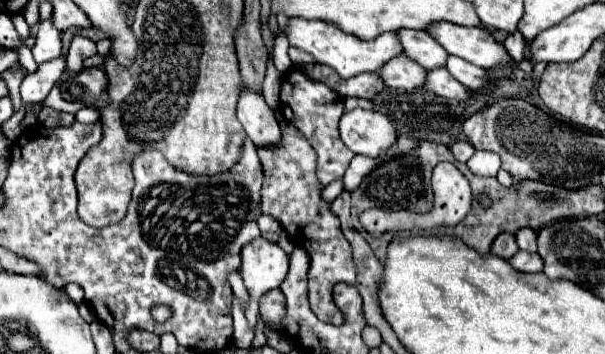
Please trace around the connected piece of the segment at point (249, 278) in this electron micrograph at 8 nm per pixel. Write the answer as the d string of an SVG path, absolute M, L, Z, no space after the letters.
M258 236L242 248L240 258L242 258L240 276L250 296L246 318L252 330L256 332L260 316L260 298L268 290L274 290L282 284L282 280L288 274L288 256L278 244Z

